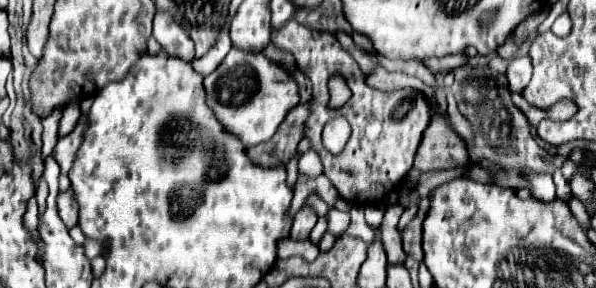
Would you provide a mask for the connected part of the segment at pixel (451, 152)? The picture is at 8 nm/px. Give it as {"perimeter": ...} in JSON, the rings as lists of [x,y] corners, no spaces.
{"perimeter":[[[433,114],[431,122],[423,134],[423,140],[421,140],[417,154],[421,156],[421,158],[417,158],[419,170],[437,170],[435,164],[439,164],[439,160],[453,162],[455,168],[461,168],[461,166],[465,166],[465,140],[449,126],[447,118],[441,118],[441,114]]]}

